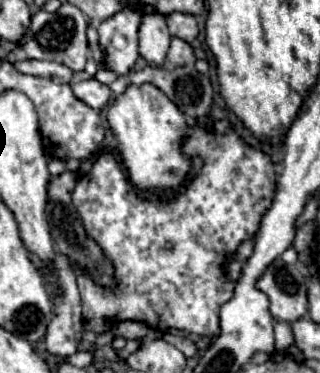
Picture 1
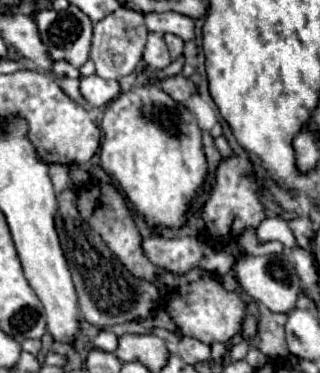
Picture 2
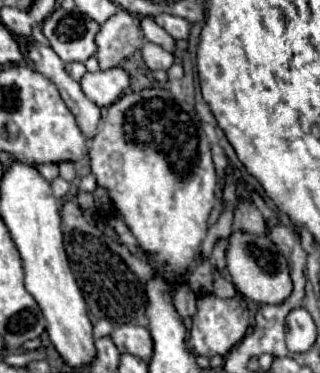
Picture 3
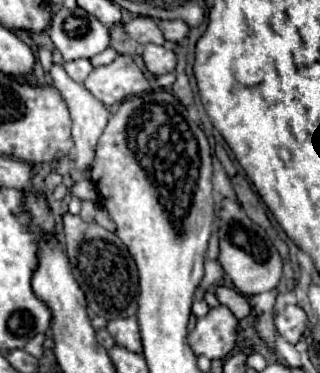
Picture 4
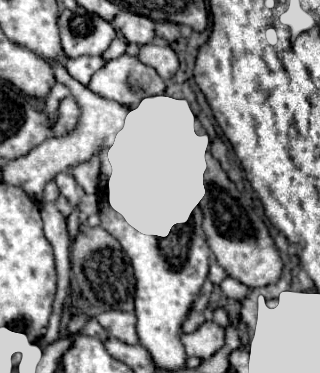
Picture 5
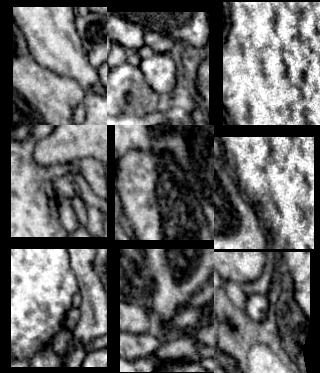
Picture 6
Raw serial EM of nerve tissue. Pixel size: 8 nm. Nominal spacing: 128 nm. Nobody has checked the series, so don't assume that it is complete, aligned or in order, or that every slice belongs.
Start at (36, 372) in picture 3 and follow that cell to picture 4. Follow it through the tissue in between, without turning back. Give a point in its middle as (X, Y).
(26, 364)

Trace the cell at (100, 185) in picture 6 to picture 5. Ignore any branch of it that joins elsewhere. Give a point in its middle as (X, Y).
(87, 175)

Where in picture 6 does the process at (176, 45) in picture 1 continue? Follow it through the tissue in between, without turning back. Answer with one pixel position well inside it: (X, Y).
(130, 36)

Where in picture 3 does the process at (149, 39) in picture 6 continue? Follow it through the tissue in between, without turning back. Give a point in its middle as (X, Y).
(179, 29)

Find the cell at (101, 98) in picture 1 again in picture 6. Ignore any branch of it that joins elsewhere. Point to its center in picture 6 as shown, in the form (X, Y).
(125, 93)

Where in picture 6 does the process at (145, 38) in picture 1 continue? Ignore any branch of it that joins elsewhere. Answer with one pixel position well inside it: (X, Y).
(160, 71)

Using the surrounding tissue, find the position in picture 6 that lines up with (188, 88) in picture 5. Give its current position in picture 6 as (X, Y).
(184, 100)

